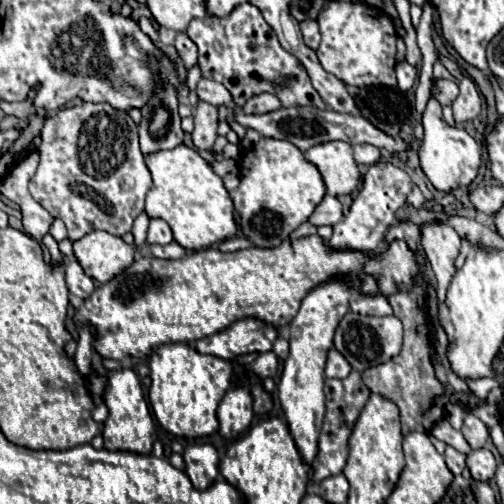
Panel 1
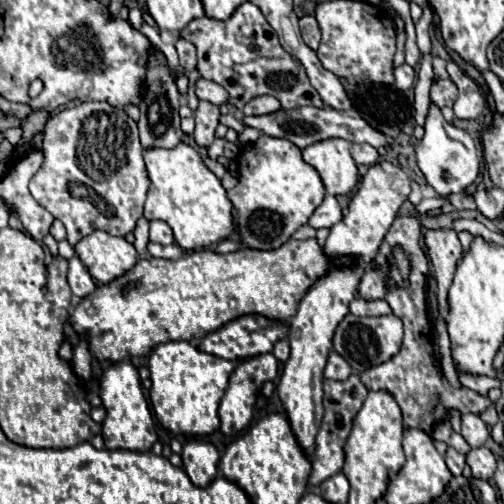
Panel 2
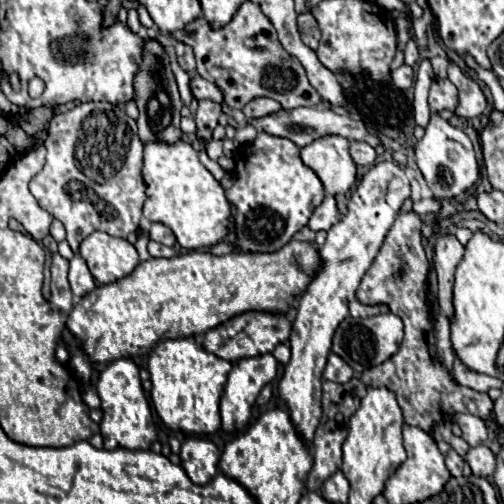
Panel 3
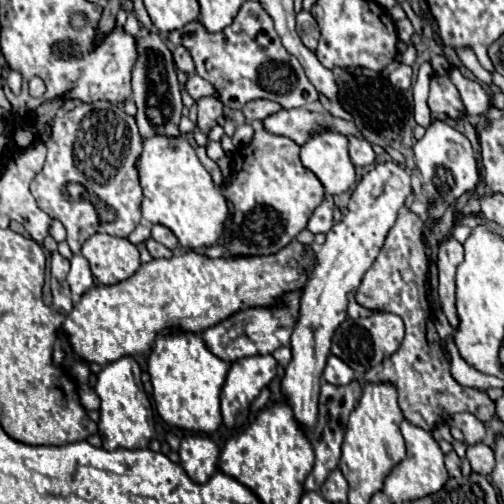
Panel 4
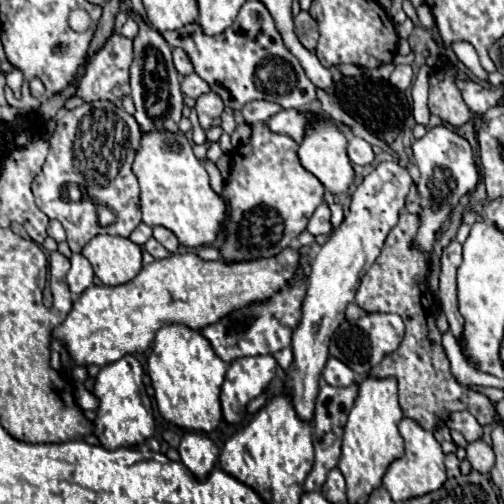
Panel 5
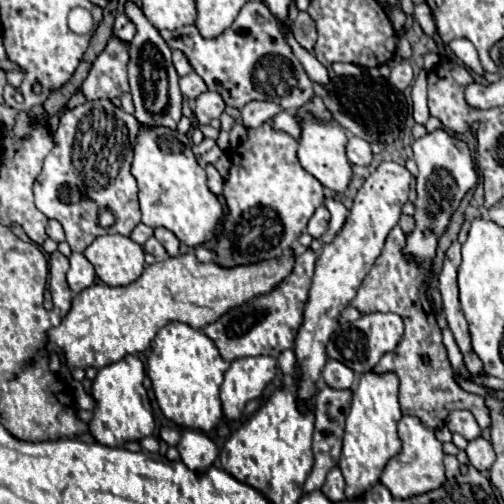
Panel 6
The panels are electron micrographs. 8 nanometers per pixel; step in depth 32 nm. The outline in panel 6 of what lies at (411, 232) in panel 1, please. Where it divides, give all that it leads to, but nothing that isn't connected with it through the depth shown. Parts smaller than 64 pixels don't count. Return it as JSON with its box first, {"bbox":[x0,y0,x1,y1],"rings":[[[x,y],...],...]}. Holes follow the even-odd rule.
{"bbox":[352,216,490,430],"rings":[[[406,216],[406,234],[400,226],[394,226],[392,232],[386,238],[386,244],[382,248],[382,254],[362,280],[356,298],[352,300],[352,306],[356,306],[362,314],[368,312],[394,312],[404,320],[404,336],[394,352],[388,352],[382,356],[382,360],[372,368],[376,374],[394,372],[400,380],[400,408],[402,414],[416,416],[426,428],[438,430],[446,416],[454,410],[470,410],[480,424],[480,428],[490,426],[490,410],[484,402],[484,396],[470,394],[462,390],[456,380],[454,372],[450,368],[446,348],[442,344],[442,332],[436,324],[430,300],[426,298],[426,272],[422,266],[418,266],[412,256],[404,254],[404,244],[408,234],[414,228],[414,216]]]}

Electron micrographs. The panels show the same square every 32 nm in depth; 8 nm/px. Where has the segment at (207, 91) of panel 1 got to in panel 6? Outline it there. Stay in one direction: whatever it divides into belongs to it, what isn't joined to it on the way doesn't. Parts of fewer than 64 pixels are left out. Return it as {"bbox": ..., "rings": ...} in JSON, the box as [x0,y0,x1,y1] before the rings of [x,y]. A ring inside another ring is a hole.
{"bbox":[180,72,208,98],"rings":[[[190,72],[188,76],[180,78],[180,90],[182,90],[182,94],[184,94],[186,98],[196,98],[196,96],[200,96],[202,92],[206,92],[208,88],[206,88],[204,80],[202,80],[196,72]]]}

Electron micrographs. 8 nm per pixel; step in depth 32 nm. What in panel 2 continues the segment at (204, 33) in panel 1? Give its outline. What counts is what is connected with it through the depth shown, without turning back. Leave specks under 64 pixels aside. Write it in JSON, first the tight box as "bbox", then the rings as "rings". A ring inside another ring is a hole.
{"bbox":[180,2,324,110],"rings":[[[252,2],[240,4],[228,20],[212,20],[208,16],[192,20],[180,36],[196,46],[202,78],[222,84],[228,90],[230,104],[234,108],[242,110],[248,100],[262,94],[278,98],[284,108],[324,108],[324,102],[312,88],[304,66],[292,54],[284,52],[276,32],[272,32],[272,26]]]}

